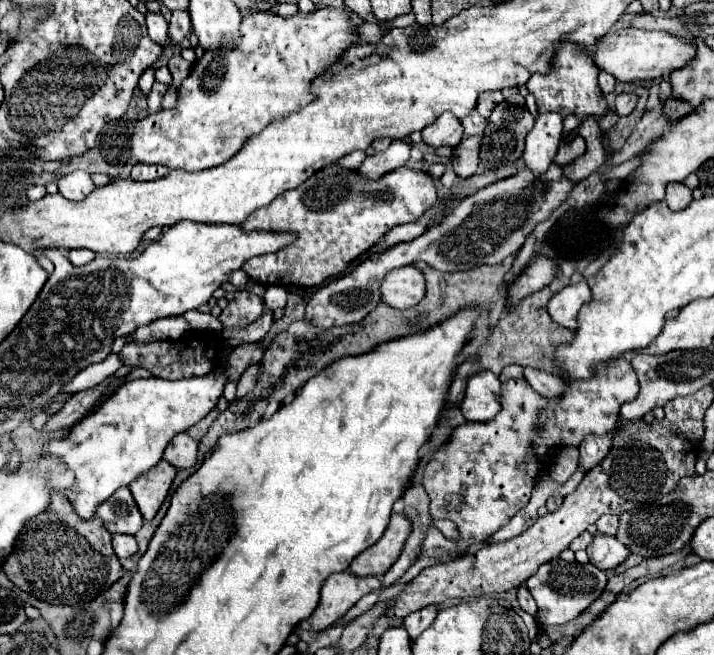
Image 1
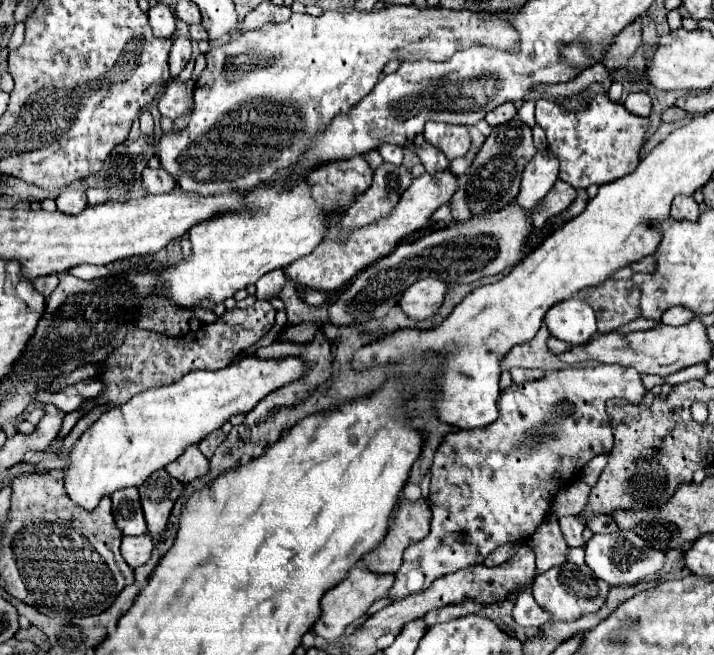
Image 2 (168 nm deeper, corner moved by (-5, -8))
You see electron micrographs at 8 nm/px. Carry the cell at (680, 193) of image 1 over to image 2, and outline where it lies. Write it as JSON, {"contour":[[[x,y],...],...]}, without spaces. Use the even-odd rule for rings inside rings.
{"contour":[[[676,196],[672,202],[672,212],[670,216],[676,220],[698,220],[698,204],[692,196]]]}

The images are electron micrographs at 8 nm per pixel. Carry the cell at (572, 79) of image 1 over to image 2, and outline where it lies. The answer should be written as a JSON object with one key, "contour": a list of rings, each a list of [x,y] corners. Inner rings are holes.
{"contour":[[[604,92],[594,94],[582,110],[568,110],[556,100],[540,98],[536,100],[536,122],[546,132],[548,148],[552,148],[560,160],[560,178],[574,188],[608,184],[634,172],[648,130],[648,118],[630,114]]]}

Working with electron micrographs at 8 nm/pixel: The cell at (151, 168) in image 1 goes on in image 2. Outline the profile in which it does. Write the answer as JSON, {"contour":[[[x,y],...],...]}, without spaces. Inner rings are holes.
{"contour":[[[144,168],[142,188],[148,194],[162,194],[176,188],[176,180],[164,168]]]}

